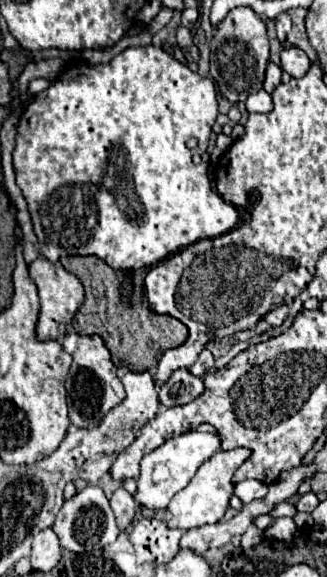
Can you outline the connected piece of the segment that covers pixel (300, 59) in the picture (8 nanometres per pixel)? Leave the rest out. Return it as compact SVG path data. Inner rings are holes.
M289 46L281 52L281 68L291 76L291 78L301 78L303 74L307 74L311 66L311 60L307 58L307 54L301 48Z

